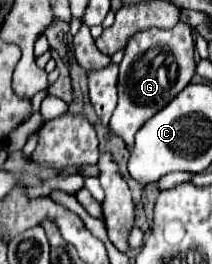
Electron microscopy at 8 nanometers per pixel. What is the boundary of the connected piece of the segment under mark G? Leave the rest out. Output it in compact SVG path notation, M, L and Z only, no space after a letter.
M177 23L171 29L151 27L147 31L135 33L127 47L123 61L119 65L119 103L109 121L109 129L119 135L129 149L133 149L133 135L137 129L161 111L195 75L195 45L191 37L191 27Z

